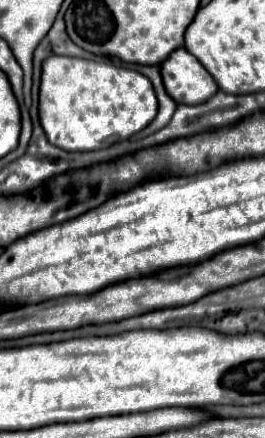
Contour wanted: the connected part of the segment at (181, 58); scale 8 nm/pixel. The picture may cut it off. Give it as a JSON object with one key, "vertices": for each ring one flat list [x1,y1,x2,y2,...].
{"vertices":[[186,49,172,51,172,55,160,65,160,75,166,93,176,103,198,105,218,91,212,75,208,75,208,71,200,67,200,61]]}

